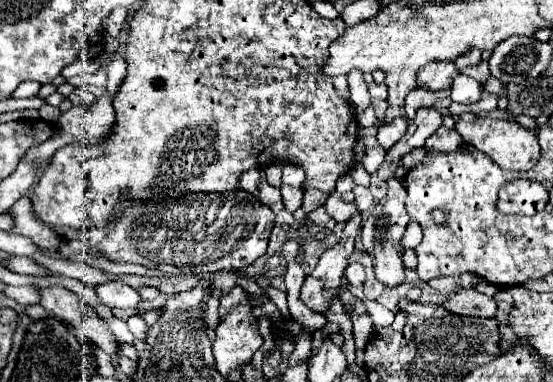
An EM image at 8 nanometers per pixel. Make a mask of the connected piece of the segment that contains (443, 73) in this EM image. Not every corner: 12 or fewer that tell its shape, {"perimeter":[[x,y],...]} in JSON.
{"perimeter":[[429,62],[417,88],[445,90],[459,70],[453,62]]}

